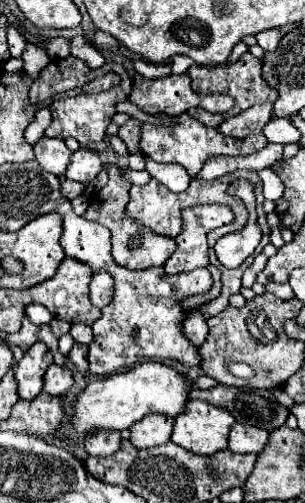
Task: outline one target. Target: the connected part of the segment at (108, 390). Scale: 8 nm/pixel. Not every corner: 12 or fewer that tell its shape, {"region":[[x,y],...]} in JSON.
{"region":[[163,362],[91,382],[77,432],[179,416],[193,382]]}

